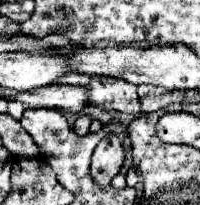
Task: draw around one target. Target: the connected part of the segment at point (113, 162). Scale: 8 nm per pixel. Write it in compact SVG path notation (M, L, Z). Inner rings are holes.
M108 134L100 140L92 156L92 178L100 186L110 186L112 178L124 164L124 146L116 134Z

